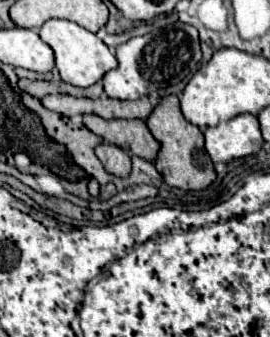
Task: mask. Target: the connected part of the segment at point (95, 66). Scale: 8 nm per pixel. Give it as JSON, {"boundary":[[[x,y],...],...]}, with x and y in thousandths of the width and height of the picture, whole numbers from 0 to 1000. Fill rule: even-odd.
{"boundary":[[[174,59],[152,89],[144,107],[196,142],[204,154],[204,184],[219,202],[226,231],[248,249],[270,255],[344,255],[352,243],[367,243],[404,208],[419,208],[433,196],[433,172],[419,166],[419,154],[381,131],[381,119],[367,119],[344,95],[300,83],[293,71],[263,65],[263,59]]]}

